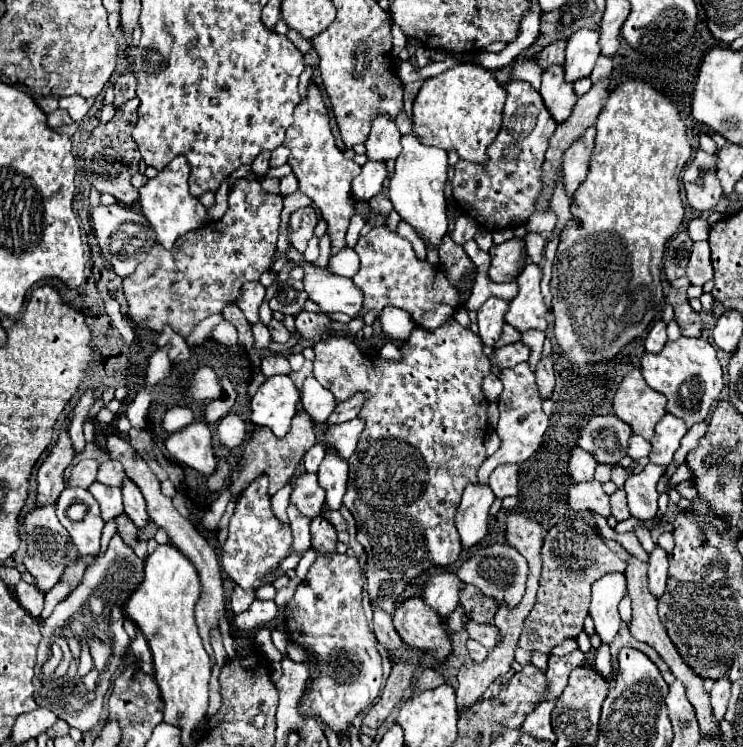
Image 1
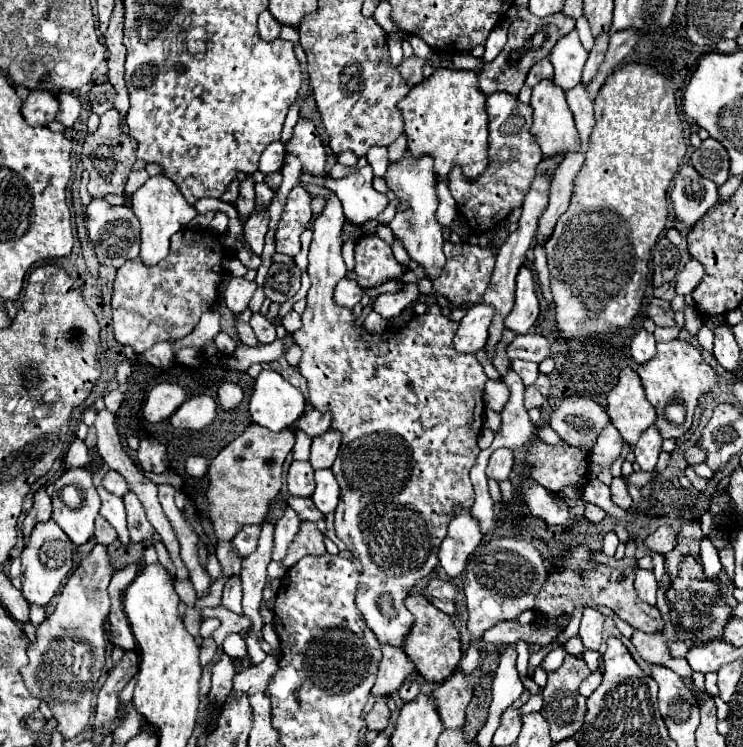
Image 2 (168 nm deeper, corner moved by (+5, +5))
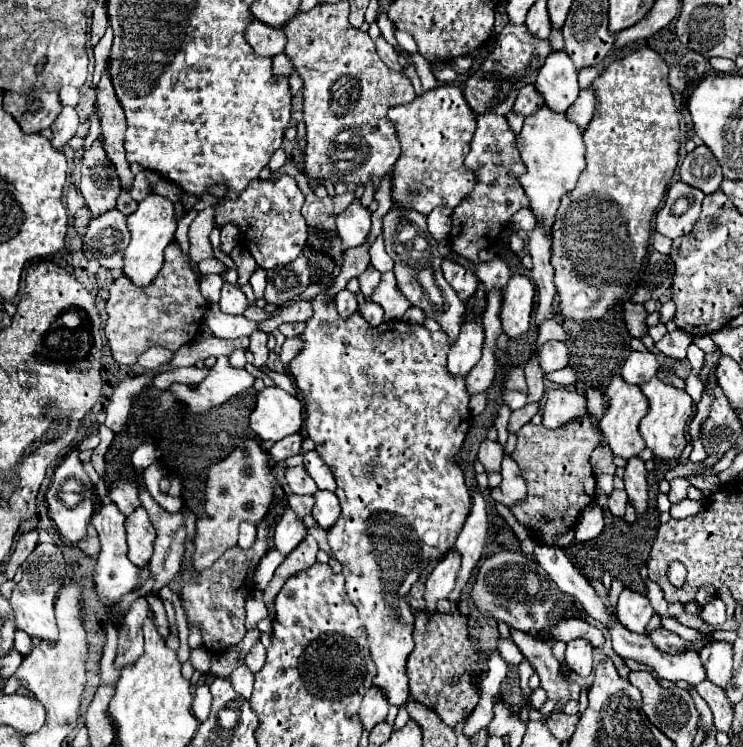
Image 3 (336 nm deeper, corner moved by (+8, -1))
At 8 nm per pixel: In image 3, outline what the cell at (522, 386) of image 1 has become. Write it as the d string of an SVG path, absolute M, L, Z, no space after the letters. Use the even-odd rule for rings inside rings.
M477 483L471 487L471 497L473 497L473 509L455 543L455 549L461 553L461 571L457 577L455 591L453 591L453 595L449 595L451 601L459 599L463 587L467 585L467 581L471 577L475 563L481 559L483 545L487 541L487 505L485 505L485 499L483 499Z

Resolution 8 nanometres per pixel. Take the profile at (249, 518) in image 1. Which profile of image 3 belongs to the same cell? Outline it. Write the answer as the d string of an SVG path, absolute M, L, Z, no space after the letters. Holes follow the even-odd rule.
M241 523L239 527L239 547L241 549L249 549L257 539L257 527L251 525L251 523Z

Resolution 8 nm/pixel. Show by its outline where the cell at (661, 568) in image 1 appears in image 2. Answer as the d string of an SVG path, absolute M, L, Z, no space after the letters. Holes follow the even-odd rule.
M638 571L634 575L634 589L638 593L638 597L648 603L648 605L656 605L656 579L652 571Z

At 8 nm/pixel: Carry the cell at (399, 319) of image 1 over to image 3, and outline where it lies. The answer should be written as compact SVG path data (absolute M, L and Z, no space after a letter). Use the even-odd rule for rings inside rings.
M360 292L356 295L358 301L358 312L365 317L365 321L369 321L373 327L377 327L381 321L383 321L383 307L373 303L373 301L367 301L363 294Z

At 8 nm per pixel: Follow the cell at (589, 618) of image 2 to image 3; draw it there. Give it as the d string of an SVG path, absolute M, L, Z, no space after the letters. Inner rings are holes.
M575 639L571 643L567 643L567 653L565 653L565 665L571 671L577 671L579 675L587 677L591 673L593 667L593 659L591 659L591 643L585 639Z

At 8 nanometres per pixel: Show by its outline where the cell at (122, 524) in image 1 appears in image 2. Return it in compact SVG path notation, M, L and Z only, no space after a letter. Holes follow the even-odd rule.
M96 517L96 531L94 531L94 539L100 545L110 545L116 541L116 531L112 529L112 525L104 519L104 517Z

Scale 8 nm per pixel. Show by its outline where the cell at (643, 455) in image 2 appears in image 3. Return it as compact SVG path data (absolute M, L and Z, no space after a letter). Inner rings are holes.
M639 455L631 457L625 467L623 481L625 481L625 491L629 495L629 501L633 503L637 513L645 513L645 509L647 509L647 481L645 481L645 477L647 477L645 461Z

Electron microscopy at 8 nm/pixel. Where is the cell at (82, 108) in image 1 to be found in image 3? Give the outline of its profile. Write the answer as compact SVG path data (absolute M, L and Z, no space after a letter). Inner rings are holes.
M63 107L61 113L57 115L55 123L51 125L51 131L53 131L51 145L53 145L55 149L63 147L63 145L75 135L77 127L79 127L79 117L77 117L75 109L73 109L73 107Z

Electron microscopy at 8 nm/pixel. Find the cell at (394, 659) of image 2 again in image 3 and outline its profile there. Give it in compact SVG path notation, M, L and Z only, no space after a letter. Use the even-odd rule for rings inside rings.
M371 687L371 689L365 693L365 697L363 697L363 701L361 701L361 707L359 707L359 717L361 717L361 721L363 721L363 727L365 727L367 731L371 731L373 725L385 721L389 707L391 707L391 705L389 705L389 701L387 701L385 691L379 689L379 687Z

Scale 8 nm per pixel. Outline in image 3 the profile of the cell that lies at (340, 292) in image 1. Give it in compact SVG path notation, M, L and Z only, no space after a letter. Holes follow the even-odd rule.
M343 289L343 291L339 291L339 293L335 295L335 305L337 305L337 311L339 311L339 315L341 315L343 319L357 311L357 299L355 299L355 295L353 295L351 291L347 291L347 289Z

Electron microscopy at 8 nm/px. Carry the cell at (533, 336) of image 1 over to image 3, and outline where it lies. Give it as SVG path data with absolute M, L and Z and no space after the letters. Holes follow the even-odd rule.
M505 391L503 401L511 407L511 411L515 411L515 409L519 409L527 403L527 393L523 393L523 391Z

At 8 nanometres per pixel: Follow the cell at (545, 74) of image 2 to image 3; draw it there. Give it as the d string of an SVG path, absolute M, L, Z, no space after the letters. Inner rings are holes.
M529 83L529 85L521 87L513 111L521 113L521 115L531 115L531 113L535 113L541 105L543 105L543 95L539 95L539 91L535 89L535 85Z

